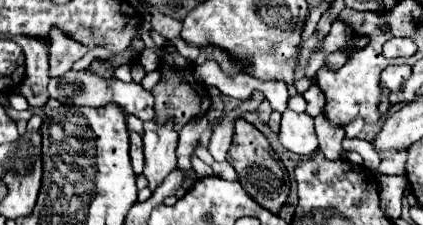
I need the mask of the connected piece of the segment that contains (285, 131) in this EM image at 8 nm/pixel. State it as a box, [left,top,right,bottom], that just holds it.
[279,108,319,156]

